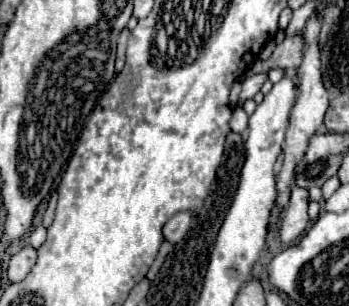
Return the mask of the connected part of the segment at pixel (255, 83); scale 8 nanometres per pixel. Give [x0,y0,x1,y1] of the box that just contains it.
[239,73,267,103]

